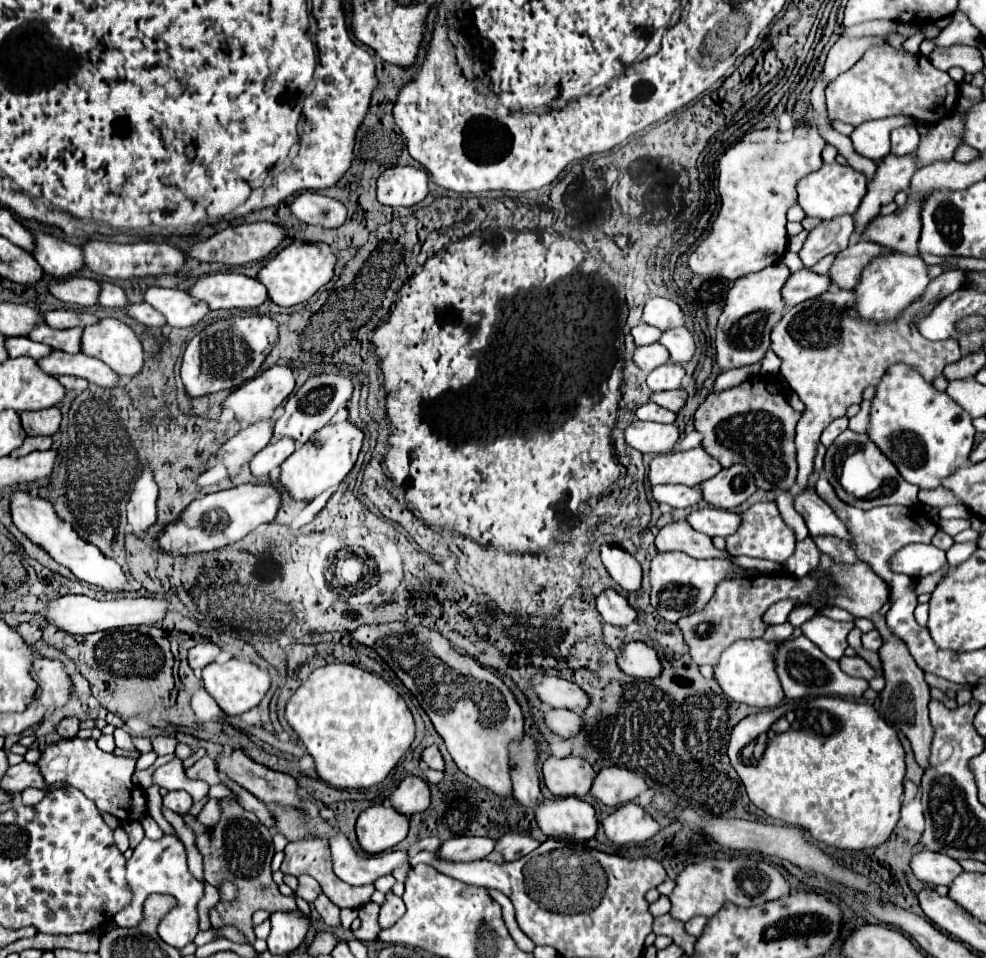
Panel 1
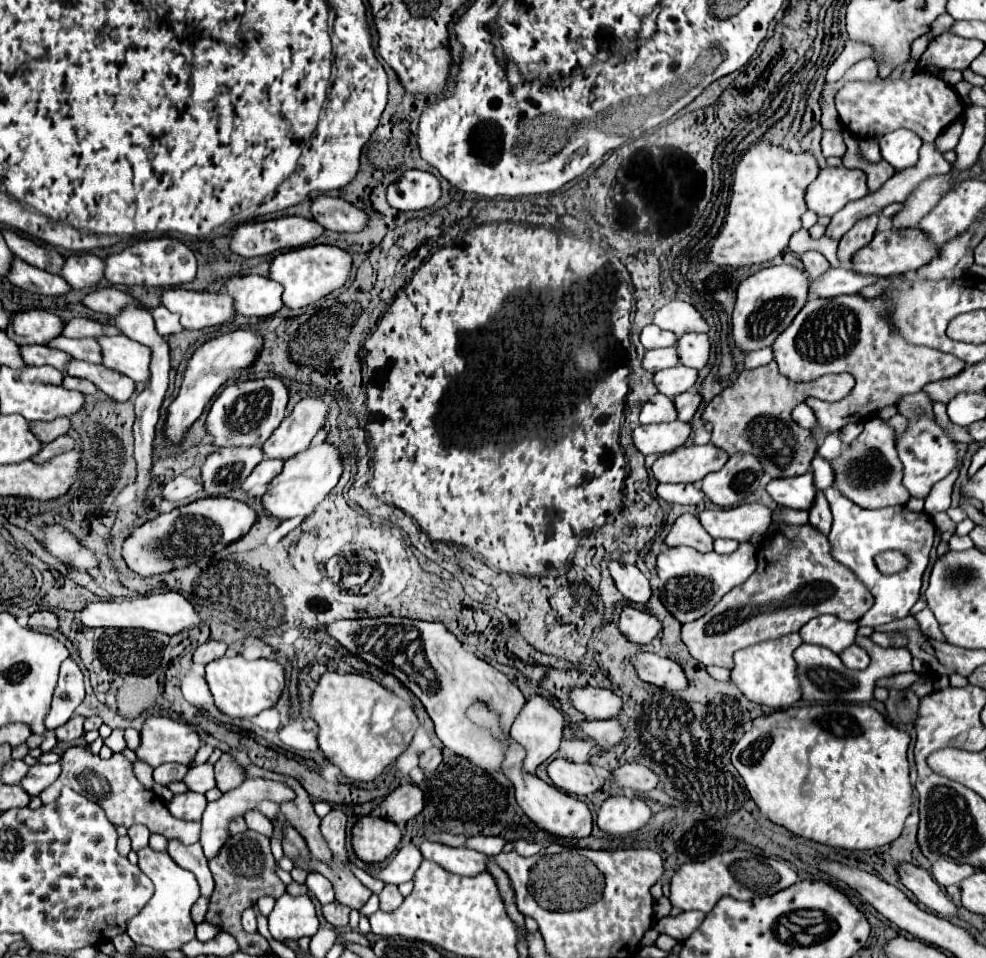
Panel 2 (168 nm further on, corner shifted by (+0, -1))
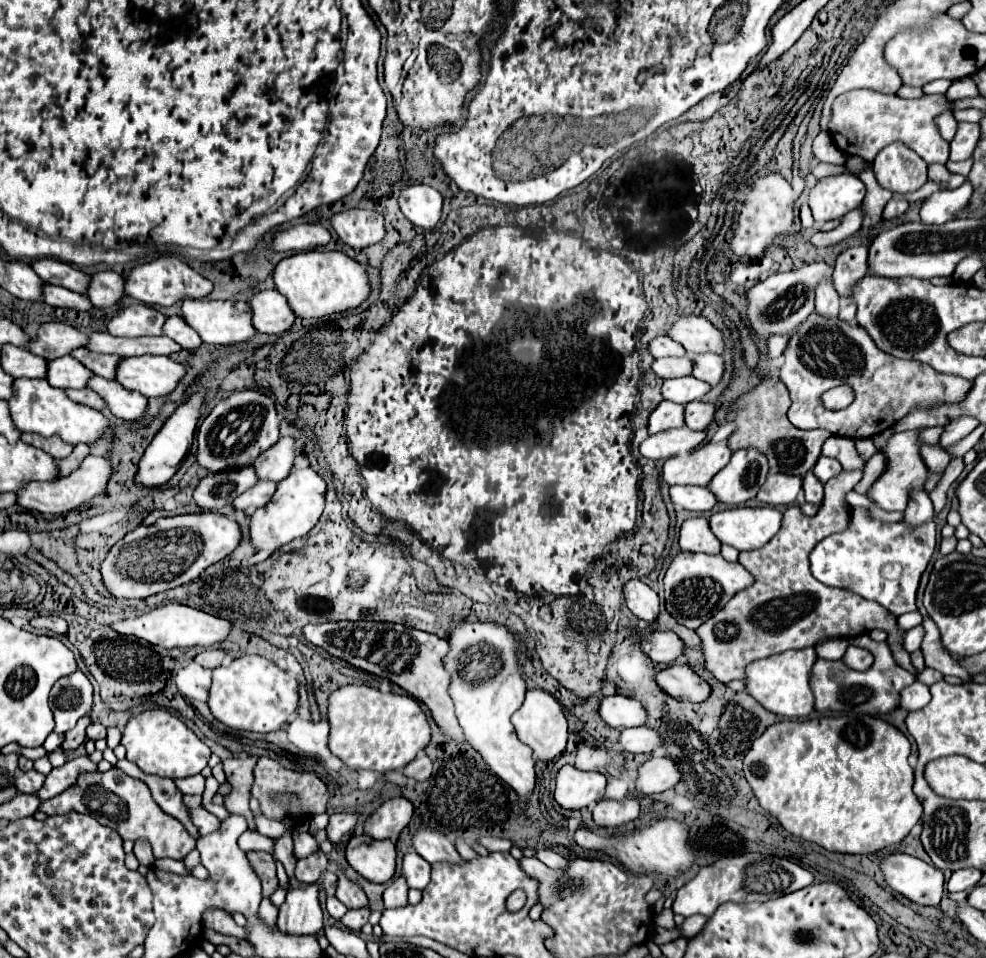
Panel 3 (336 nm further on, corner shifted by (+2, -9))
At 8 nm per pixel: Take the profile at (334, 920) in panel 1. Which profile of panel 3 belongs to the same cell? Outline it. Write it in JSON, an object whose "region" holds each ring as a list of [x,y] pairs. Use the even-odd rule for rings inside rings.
{"region":[[[359,908],[359,910],[347,910],[347,914],[339,920],[345,928],[349,928],[351,932],[359,932],[361,926],[367,922],[369,918],[369,908]]]}

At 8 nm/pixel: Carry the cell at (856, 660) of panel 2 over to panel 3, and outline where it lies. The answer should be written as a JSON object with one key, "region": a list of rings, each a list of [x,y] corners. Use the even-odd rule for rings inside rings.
{"region":[[[849,646],[845,656],[841,658],[845,666],[849,666],[851,670],[867,670],[871,664],[873,664],[873,656],[871,652],[863,650],[863,648],[857,648],[857,646]]]}

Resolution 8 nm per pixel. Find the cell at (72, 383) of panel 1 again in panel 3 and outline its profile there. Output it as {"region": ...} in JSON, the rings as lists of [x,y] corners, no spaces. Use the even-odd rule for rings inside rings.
{"region":[[[65,388],[65,394],[67,394],[73,402],[81,402],[81,404],[85,404],[85,406],[89,406],[89,408],[95,408],[95,410],[101,410],[101,408],[105,406],[103,398],[101,398],[97,392],[89,390],[89,388],[81,388],[81,390]]]}

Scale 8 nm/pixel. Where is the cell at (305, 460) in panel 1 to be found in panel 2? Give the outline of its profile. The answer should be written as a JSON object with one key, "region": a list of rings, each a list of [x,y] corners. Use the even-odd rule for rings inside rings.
{"region":[[[327,442],[309,448],[305,452],[299,452],[295,458],[287,460],[283,466],[283,472],[273,478],[267,492],[261,498],[261,504],[265,512],[277,520],[289,520],[289,518],[307,518],[315,512],[315,506],[335,488],[339,482],[339,476],[343,472],[339,450]]]}

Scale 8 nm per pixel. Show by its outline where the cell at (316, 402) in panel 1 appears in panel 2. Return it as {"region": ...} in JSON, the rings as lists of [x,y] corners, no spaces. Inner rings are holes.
{"region":[[[327,396],[319,398],[303,398],[289,416],[281,422],[281,426],[271,434],[271,438],[263,444],[263,454],[267,458],[289,460],[295,454],[303,452],[313,436],[323,428],[329,410]]]}

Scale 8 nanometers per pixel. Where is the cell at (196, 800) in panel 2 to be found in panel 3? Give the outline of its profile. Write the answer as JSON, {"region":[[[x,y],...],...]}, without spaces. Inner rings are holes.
{"region":[[[201,806],[199,808],[191,808],[189,810],[189,818],[191,818],[193,826],[199,830],[199,834],[209,834],[219,824],[219,820],[213,814],[209,814],[205,808],[201,808]]]}

